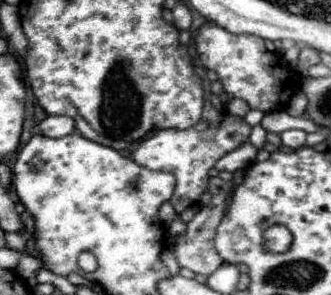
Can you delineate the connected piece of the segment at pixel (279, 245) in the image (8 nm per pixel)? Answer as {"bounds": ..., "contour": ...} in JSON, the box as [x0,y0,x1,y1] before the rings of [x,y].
{"bounds":[264,224,292,254],"contour":[[[274,224],[264,230],[264,248],[268,252],[276,252],[276,254],[286,252],[290,248],[290,244],[292,244],[292,234],[286,226]]]}

